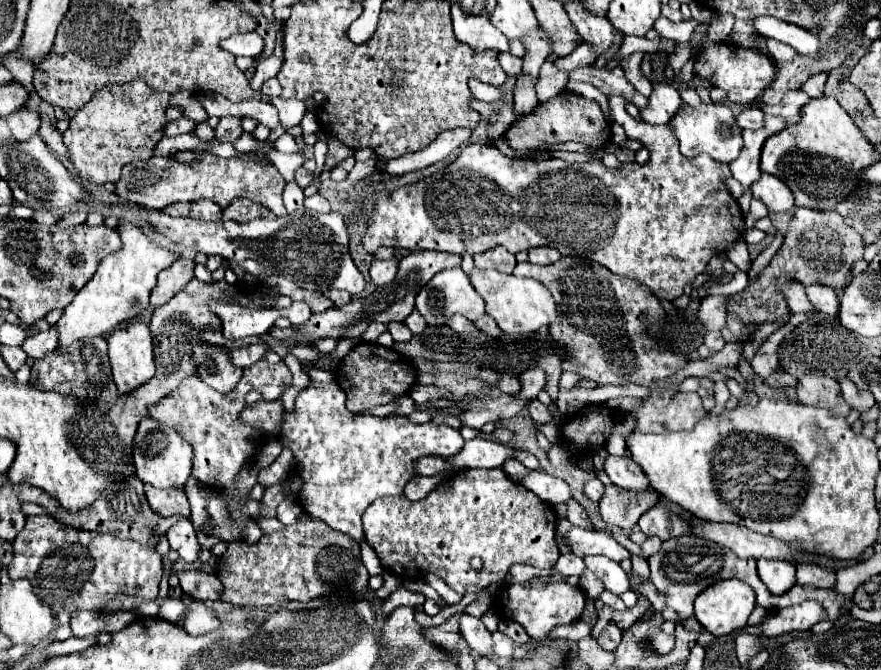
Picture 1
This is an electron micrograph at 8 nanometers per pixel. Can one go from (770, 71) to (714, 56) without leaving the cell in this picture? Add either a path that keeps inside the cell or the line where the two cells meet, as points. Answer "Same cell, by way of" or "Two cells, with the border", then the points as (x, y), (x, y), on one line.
Same cell, by way of (741, 69)

